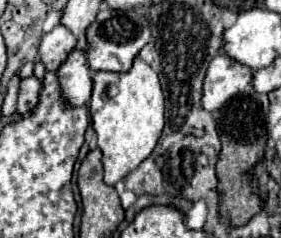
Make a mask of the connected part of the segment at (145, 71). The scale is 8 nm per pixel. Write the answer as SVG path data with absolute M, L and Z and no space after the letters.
M135 58L129 72L93 74L89 116L91 116L91 126L97 134L97 146L103 152L105 184L115 186L153 152L161 136L163 92L155 70L141 58Z

